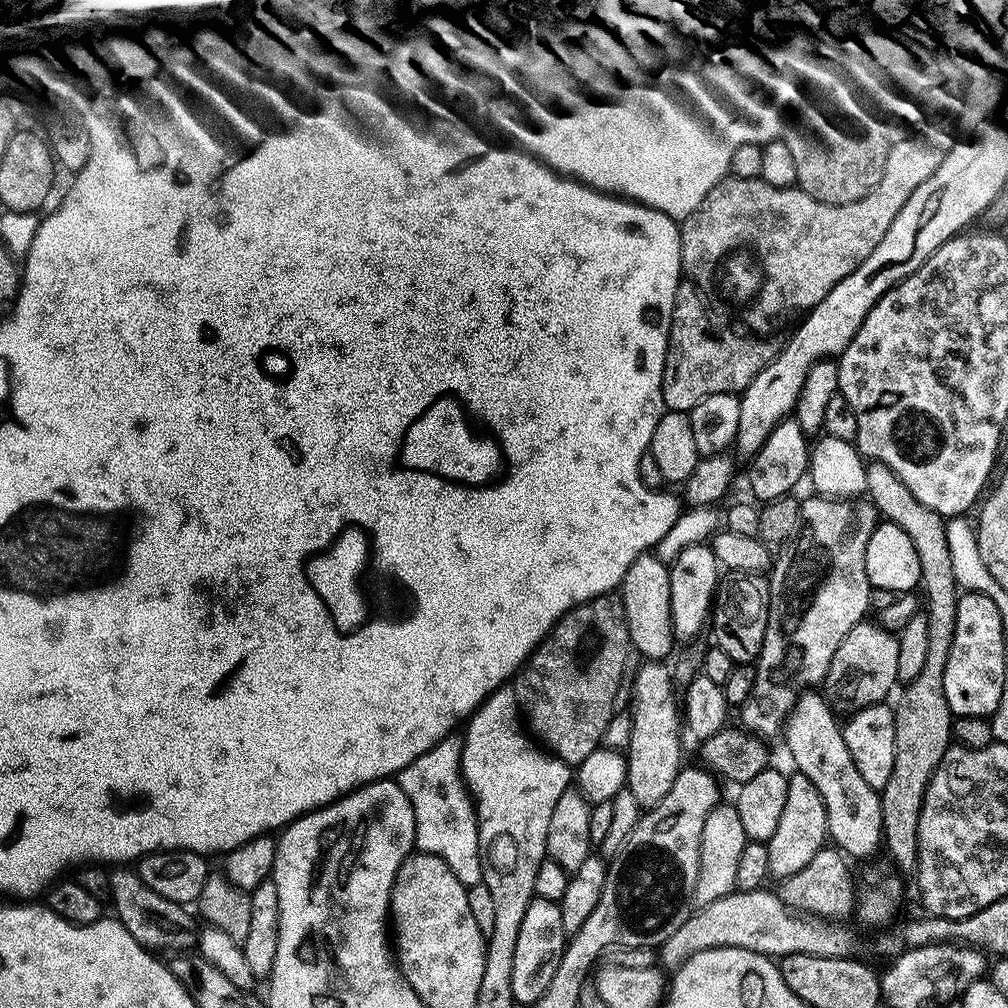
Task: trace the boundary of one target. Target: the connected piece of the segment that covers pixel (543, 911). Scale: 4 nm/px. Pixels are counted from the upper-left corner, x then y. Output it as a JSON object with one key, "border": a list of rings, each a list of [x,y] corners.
{"border":[[[537,898],[526,910],[526,922],[522,922],[522,934],[518,934],[518,950],[514,950],[514,998],[517,1005],[534,1006],[550,990],[554,974],[562,962],[570,943],[569,933],[564,930],[562,910],[557,902]]]}

